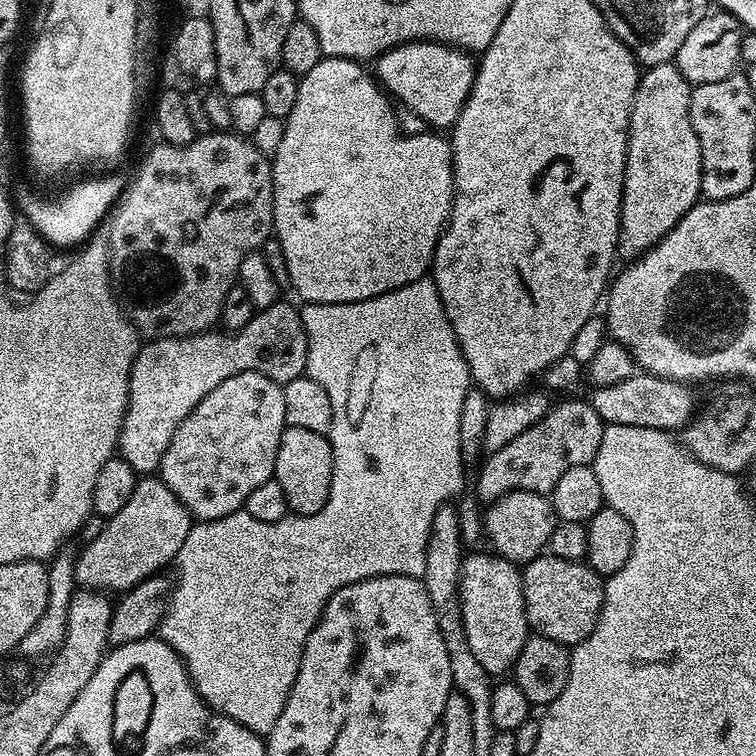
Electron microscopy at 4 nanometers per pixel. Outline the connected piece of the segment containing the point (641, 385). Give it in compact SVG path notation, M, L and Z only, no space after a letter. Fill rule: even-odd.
M640 370L630 378L622 378L622 382L614 382L612 386L593 387L590 402L605 425L642 426L672 434L675 428L676 431L683 429L697 411L696 396L688 388L691 387L685 381L667 380Z

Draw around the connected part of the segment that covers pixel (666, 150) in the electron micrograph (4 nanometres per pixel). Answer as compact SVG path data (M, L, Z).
M675 63L651 65L641 75L638 90L634 94L634 106L630 110L628 127L628 149L626 150L626 170L624 189L620 207L620 246L621 257L643 256L701 199L702 186L702 146L698 146L698 134L694 134L694 122L690 122L690 98L693 85L676 69Z

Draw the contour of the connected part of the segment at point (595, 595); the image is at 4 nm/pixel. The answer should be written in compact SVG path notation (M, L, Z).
M541 554L523 565L522 579L524 613L529 629L535 635L545 636L565 646L575 646L594 631L604 601L604 580L587 563Z

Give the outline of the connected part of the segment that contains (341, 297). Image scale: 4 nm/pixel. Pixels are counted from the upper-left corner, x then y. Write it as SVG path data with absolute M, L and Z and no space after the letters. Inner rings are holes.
M325 56L310 70L305 76L299 77L298 102L294 102L294 110L290 110L287 120L284 121L284 133L282 134L282 143L278 146L276 155L271 157L272 165L272 222L274 225L275 239L279 240L282 246L282 254L286 254L286 270L288 271L288 284L296 287L296 292L304 302L314 304L349 304L350 302L359 302L359 300L369 300L375 296L386 294L390 290L398 290L415 280L425 279L426 273L431 269L432 259L436 243L440 240L440 235L444 233L444 226L448 223L448 214L452 211L452 146L447 139L435 136L432 132L420 132L417 136L400 136L400 128L396 125L396 116L392 113L392 108L388 105L388 100L384 97L382 89L376 85L376 80L367 72L365 65L359 60L349 60L348 58L338 58L337 56Z

